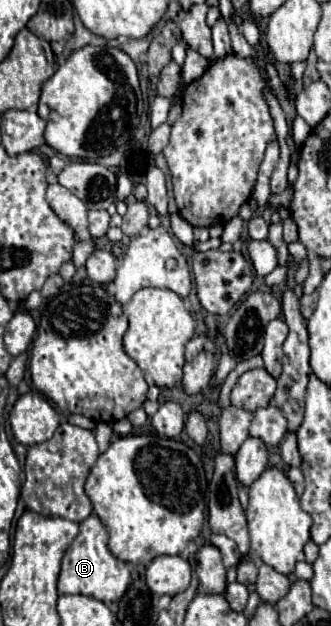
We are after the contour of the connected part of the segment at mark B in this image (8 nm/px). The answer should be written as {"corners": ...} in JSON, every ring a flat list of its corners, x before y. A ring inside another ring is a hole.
{"corners":[[90,515,80,523,80,533,72,541,70,549,66,551,62,559,62,571,58,577,58,593,60,595,70,595,70,593,80,593,94,597,98,601,110,603,116,601,124,595,124,591,130,585,130,569,124,561,116,559,110,549,108,549,108,531,98,519,98,515]]}

